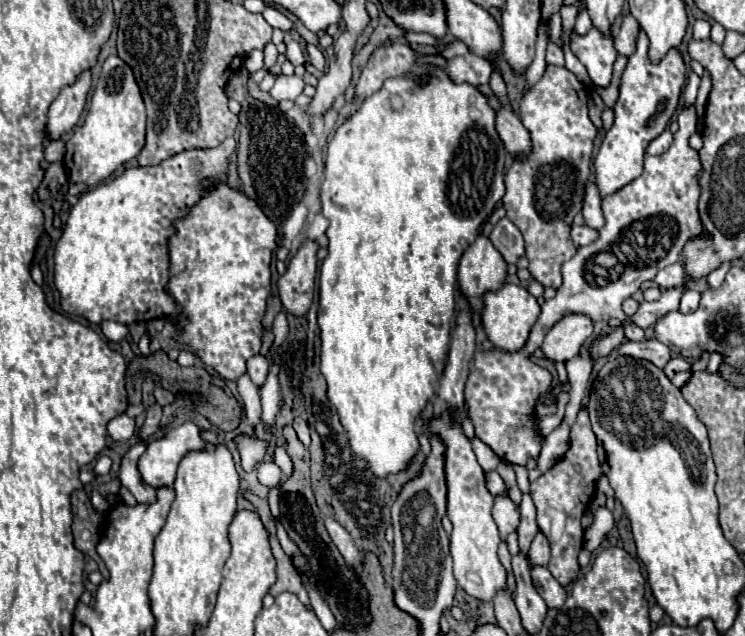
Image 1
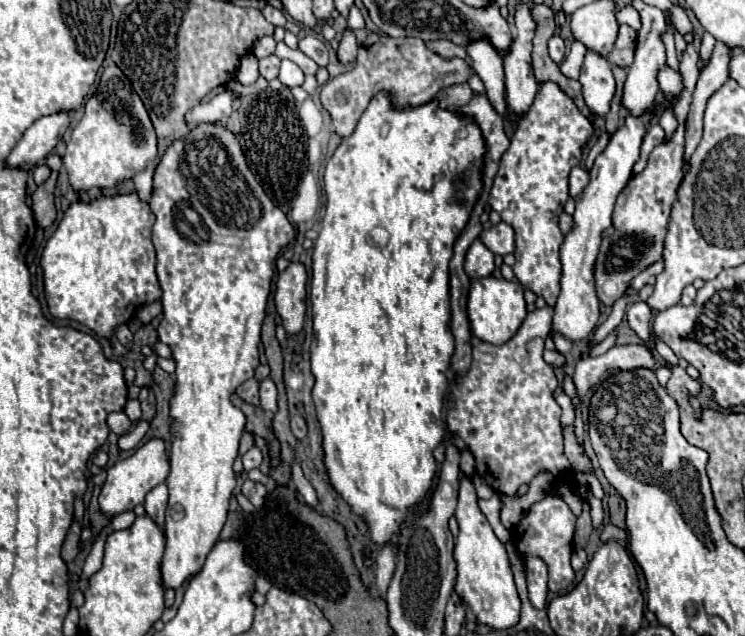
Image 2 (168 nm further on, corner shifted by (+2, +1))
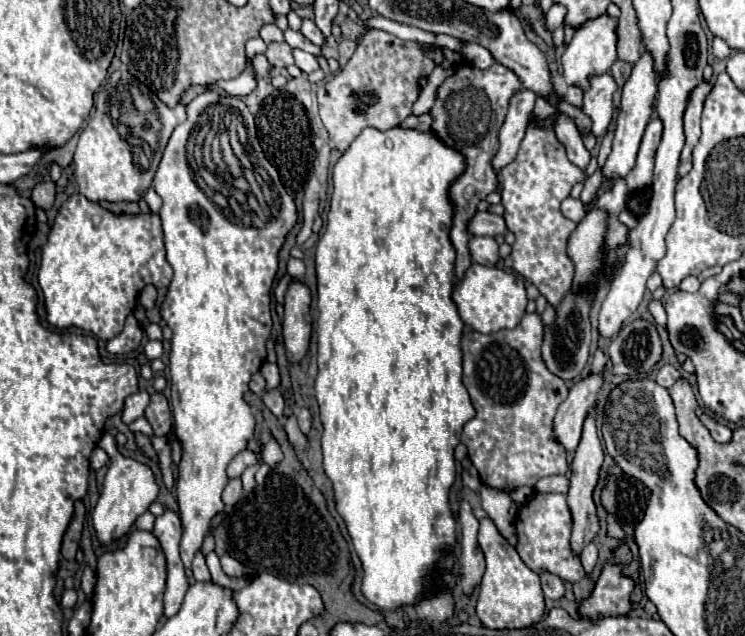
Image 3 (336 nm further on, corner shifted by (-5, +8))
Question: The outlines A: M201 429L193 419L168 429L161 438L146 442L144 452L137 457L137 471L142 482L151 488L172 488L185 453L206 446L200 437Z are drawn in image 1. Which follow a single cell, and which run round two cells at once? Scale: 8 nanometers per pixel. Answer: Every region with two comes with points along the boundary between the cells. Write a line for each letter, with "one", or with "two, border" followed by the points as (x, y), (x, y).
A: one

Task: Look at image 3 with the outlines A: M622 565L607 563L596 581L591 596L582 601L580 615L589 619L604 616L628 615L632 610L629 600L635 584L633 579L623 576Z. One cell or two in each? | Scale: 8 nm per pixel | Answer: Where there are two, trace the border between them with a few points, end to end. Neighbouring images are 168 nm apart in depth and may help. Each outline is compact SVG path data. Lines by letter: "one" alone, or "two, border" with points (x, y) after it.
A: one

